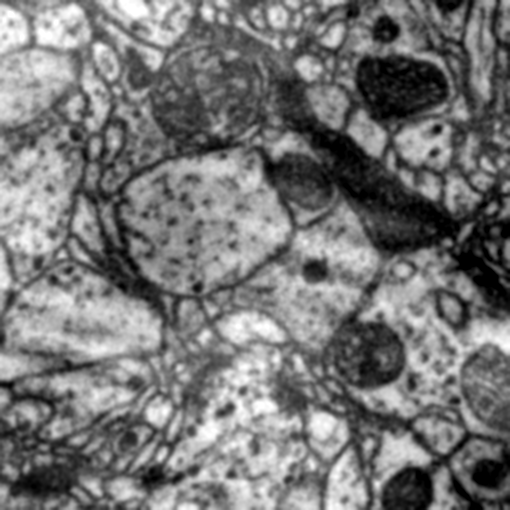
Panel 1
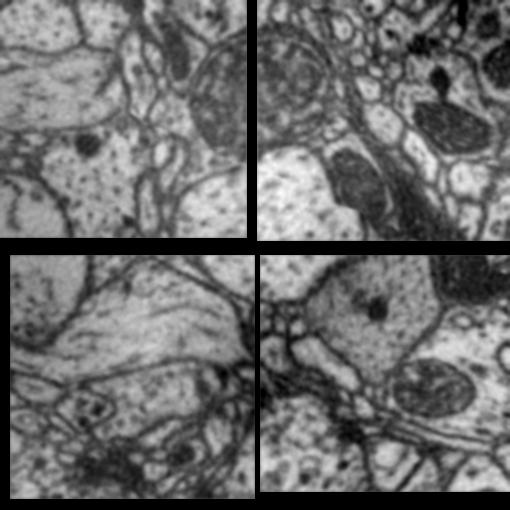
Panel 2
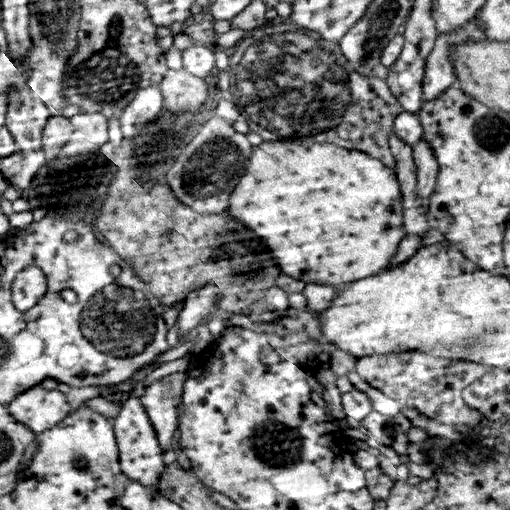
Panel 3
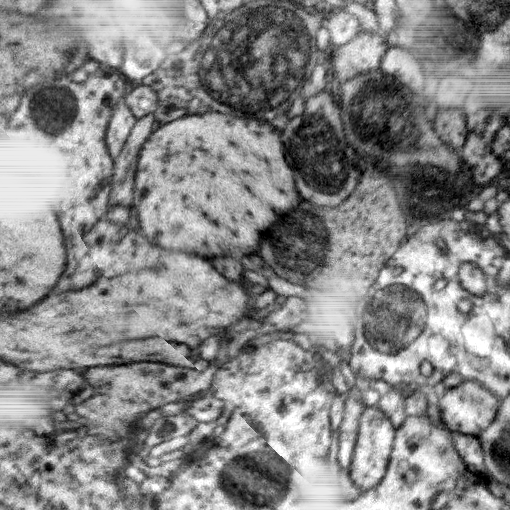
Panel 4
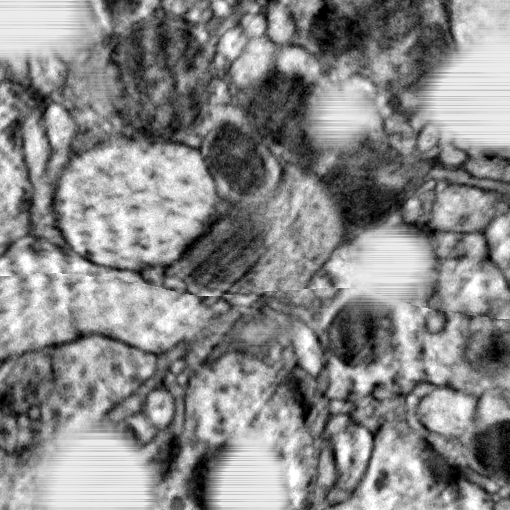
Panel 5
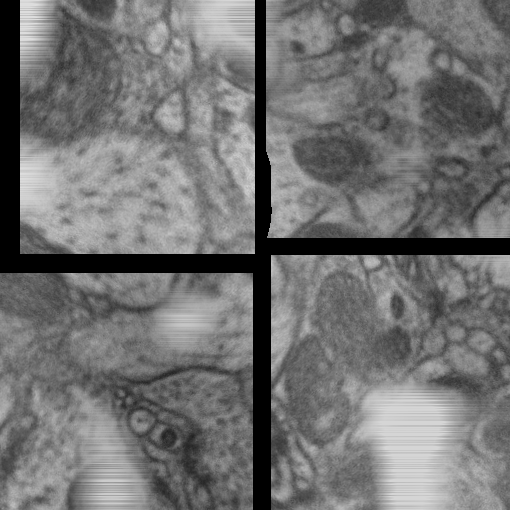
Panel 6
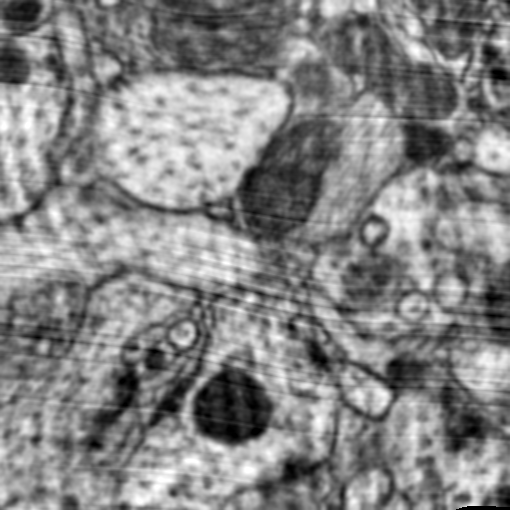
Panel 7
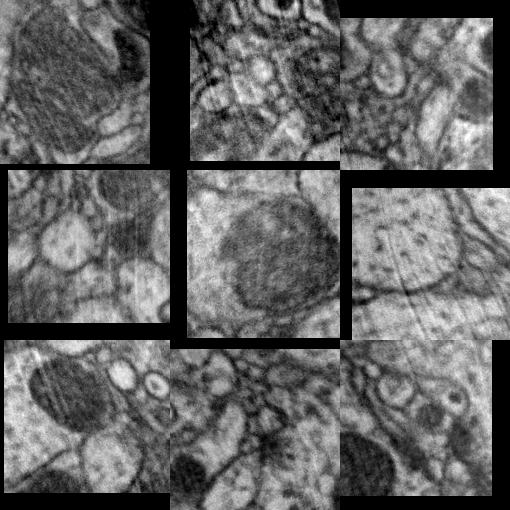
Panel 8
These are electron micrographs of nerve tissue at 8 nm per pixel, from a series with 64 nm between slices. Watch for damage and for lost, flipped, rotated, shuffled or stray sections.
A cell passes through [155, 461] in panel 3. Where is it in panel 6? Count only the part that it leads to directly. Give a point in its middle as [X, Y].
[495, 218]

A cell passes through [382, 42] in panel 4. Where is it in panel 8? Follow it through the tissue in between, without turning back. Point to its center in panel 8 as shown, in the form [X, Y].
[243, 91]

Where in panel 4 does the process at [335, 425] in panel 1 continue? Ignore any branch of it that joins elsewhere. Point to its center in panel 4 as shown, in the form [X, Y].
[349, 429]

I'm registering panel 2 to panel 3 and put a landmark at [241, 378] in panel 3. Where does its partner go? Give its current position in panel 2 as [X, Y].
[298, 450]

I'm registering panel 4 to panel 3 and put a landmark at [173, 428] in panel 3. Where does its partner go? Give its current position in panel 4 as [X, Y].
[340, 437]

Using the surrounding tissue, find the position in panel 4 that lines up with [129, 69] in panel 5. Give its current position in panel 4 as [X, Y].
[230, 53]

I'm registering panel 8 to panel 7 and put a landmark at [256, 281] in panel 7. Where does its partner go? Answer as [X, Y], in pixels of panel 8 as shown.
[303, 365]

